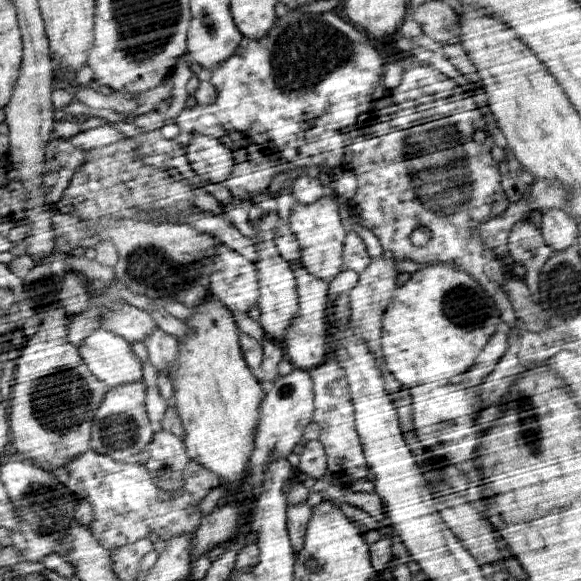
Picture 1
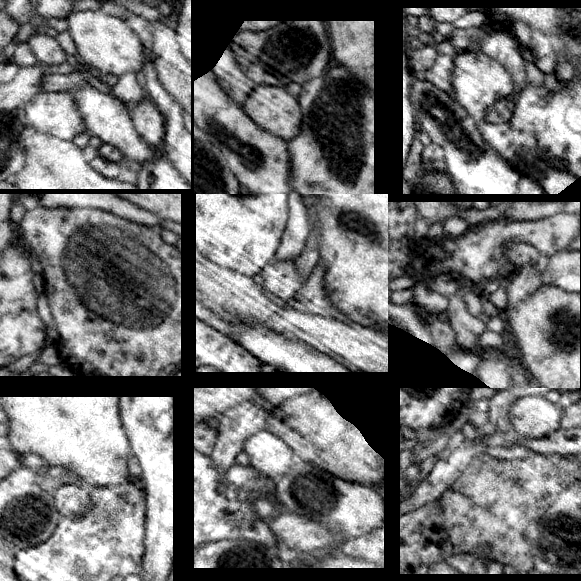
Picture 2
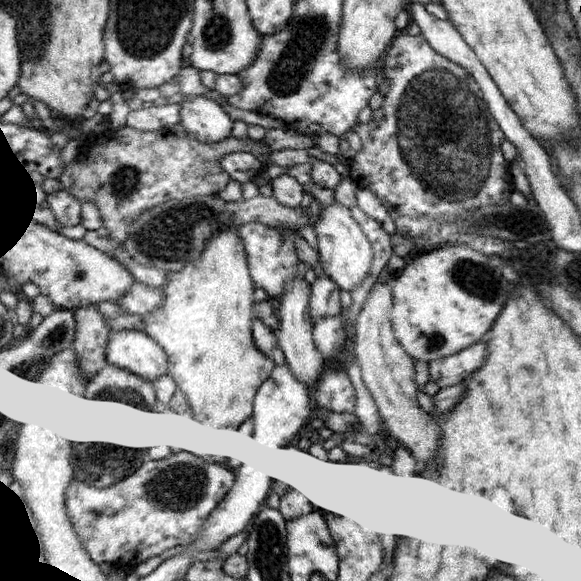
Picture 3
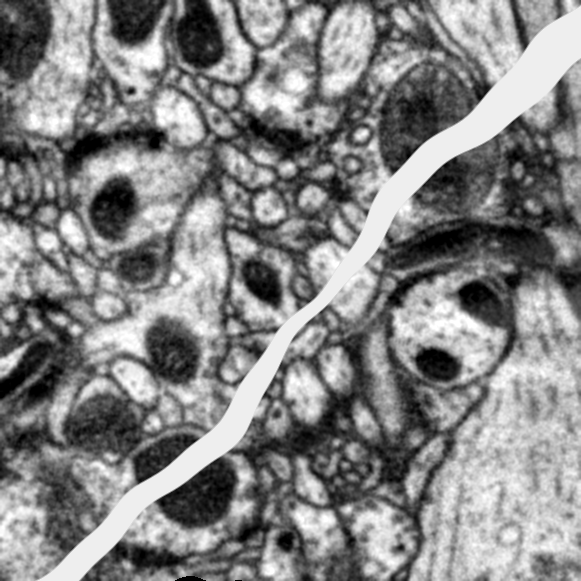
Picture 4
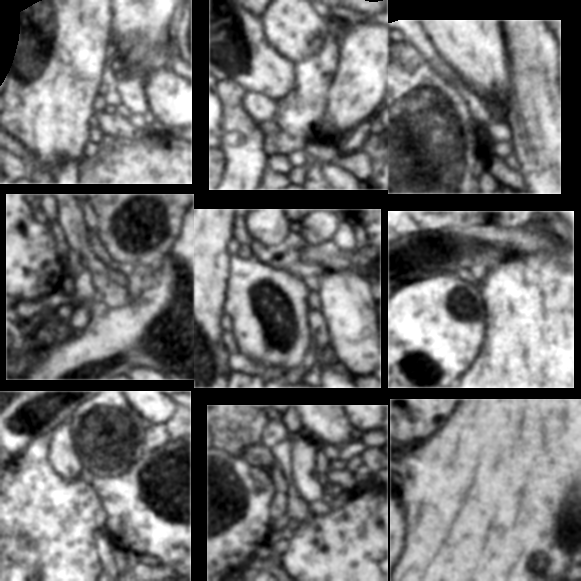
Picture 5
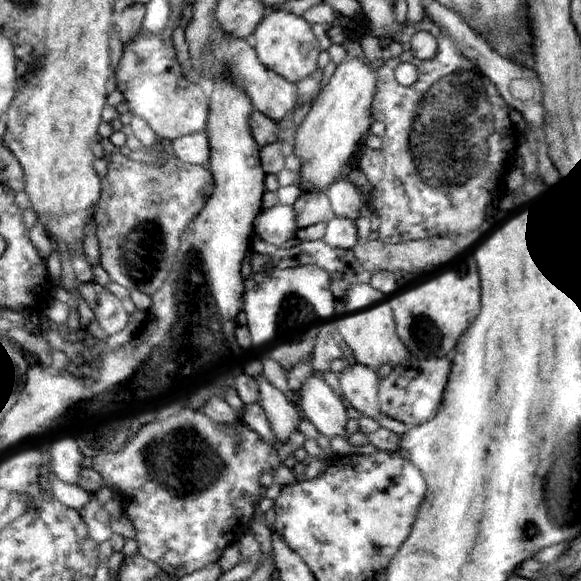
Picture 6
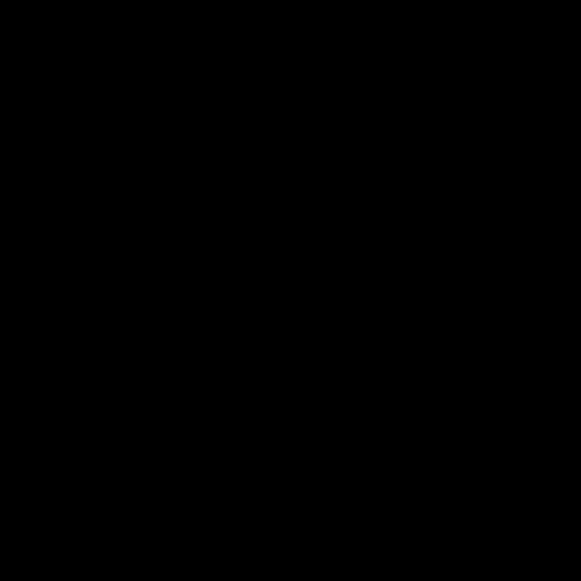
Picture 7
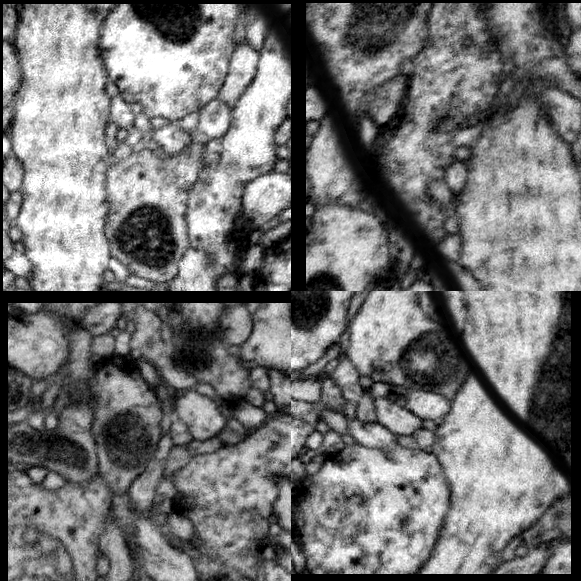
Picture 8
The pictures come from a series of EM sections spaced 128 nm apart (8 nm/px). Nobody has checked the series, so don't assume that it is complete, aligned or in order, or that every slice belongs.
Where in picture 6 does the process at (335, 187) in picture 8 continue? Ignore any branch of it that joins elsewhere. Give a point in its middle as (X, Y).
(340, 115)

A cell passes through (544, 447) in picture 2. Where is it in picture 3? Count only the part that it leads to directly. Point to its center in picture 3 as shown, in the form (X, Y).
(243, 168)

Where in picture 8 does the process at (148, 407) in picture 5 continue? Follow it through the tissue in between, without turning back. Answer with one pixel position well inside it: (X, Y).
(205, 420)

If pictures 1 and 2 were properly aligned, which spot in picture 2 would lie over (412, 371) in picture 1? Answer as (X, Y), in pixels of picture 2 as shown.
(244, 264)

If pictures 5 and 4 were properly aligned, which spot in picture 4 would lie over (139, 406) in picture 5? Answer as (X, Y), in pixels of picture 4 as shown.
(133, 395)

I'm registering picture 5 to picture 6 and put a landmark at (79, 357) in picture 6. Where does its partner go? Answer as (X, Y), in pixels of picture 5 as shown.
(75, 331)

